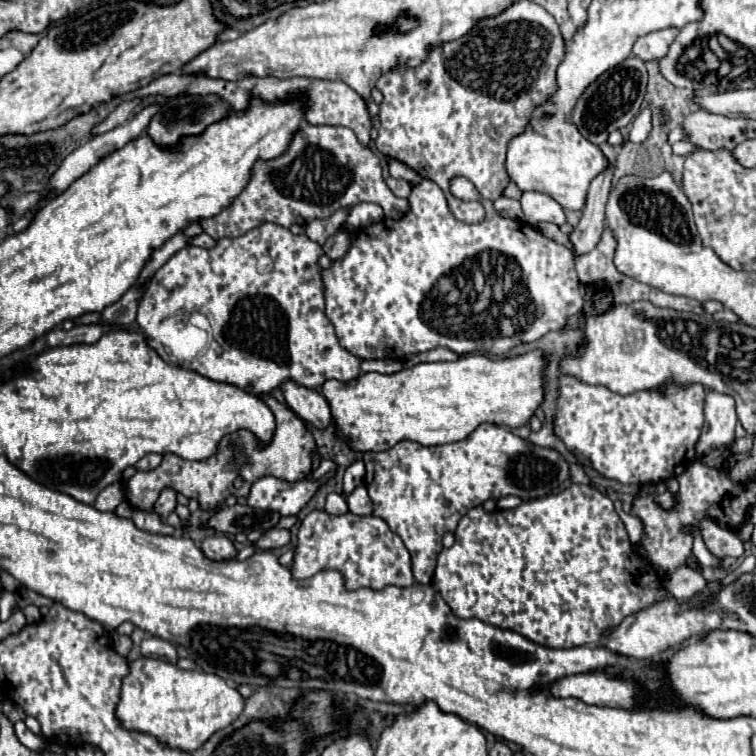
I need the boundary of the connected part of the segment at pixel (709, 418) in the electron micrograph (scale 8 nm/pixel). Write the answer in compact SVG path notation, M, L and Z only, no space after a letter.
M713 389L705 391L705 427L697 441L697 453L711 453L735 441L735 399Z

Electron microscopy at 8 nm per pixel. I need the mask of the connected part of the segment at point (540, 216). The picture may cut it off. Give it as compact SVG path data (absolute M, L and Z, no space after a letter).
M525 191L521 195L521 207L523 207L523 215L527 223L555 223L555 225L563 225L565 223L565 213L563 207L551 199L549 195L537 193L537 191Z

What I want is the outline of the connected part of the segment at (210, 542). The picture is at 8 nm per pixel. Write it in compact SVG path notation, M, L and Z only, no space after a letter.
M213 535L213 537L203 539L201 551L211 561L229 561L229 559L235 559L235 555L237 555L231 539L225 535Z

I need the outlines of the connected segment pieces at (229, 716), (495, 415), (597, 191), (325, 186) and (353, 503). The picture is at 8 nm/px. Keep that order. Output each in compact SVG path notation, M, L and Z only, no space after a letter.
M139 657L129 663L115 713L127 731L153 735L171 749L195 751L215 731L227 727L241 709L243 697L221 677L203 671L183 671L161 659Z
M541 351L513 359L467 355L457 361L417 363L391 375L361 373L351 381L327 379L321 395L327 399L335 433L353 451L385 451L409 439L421 445L443 445L465 439L481 423L521 427L541 403Z
M609 161L605 171L601 171L589 185L583 217L575 231L569 235L577 253L589 253L601 241L605 229L605 199L611 189L611 179L615 171L615 161Z
M305 123L293 137L285 155L255 163L253 175L243 193L225 211L199 223L213 239L239 237L267 221L281 227L291 227L295 223L307 225L313 219L327 219L335 211L363 201L381 205L385 217L393 219L399 219L409 209L407 199L395 197L385 185L379 157L361 145L351 129Z
M357 487L349 497L347 497L347 505L349 505L349 511L353 515L361 515L361 517L367 517L373 513L373 507L371 507L371 499L367 495L367 489L365 487Z

